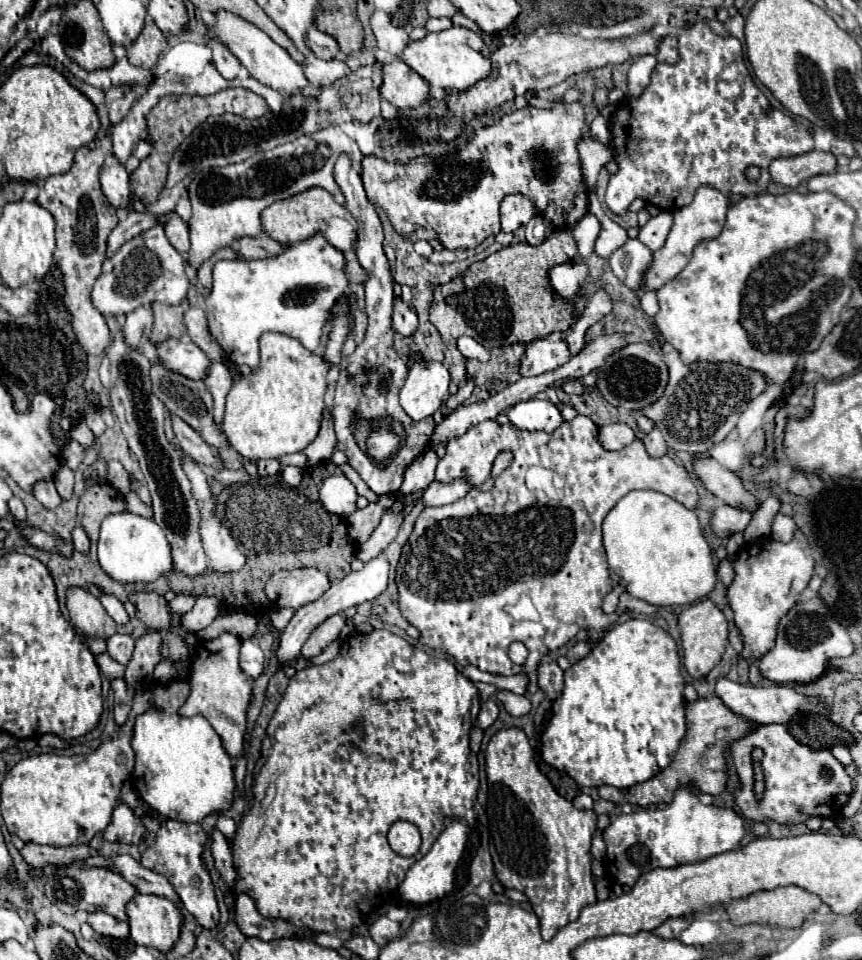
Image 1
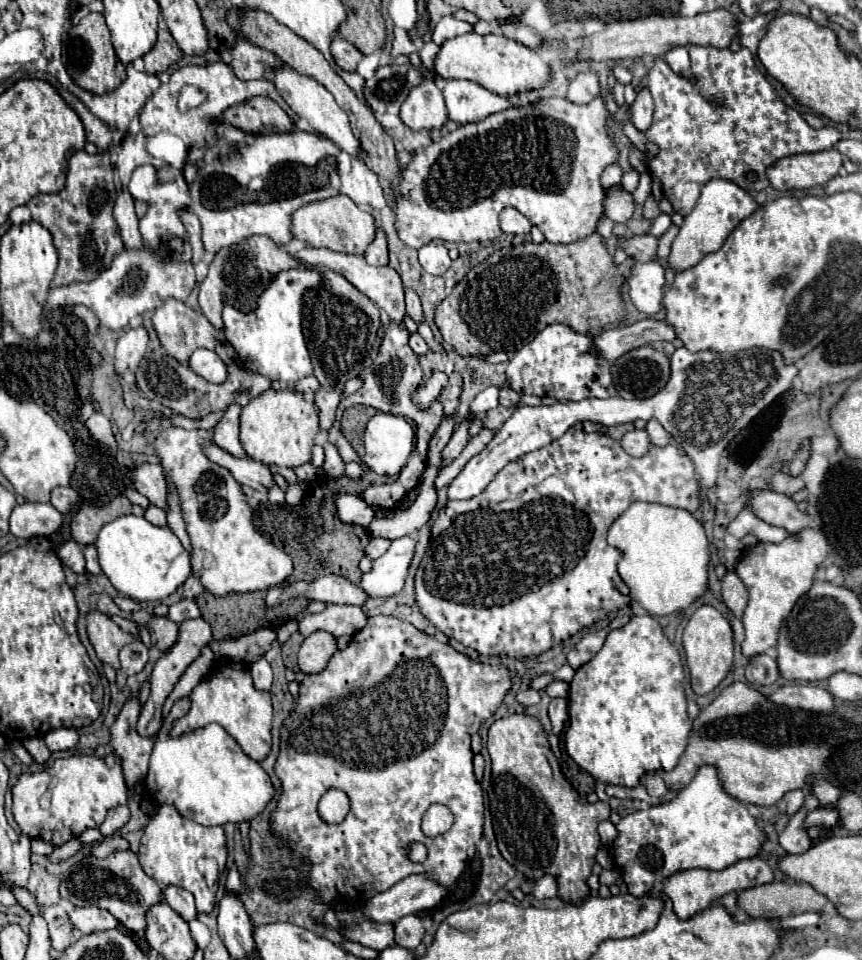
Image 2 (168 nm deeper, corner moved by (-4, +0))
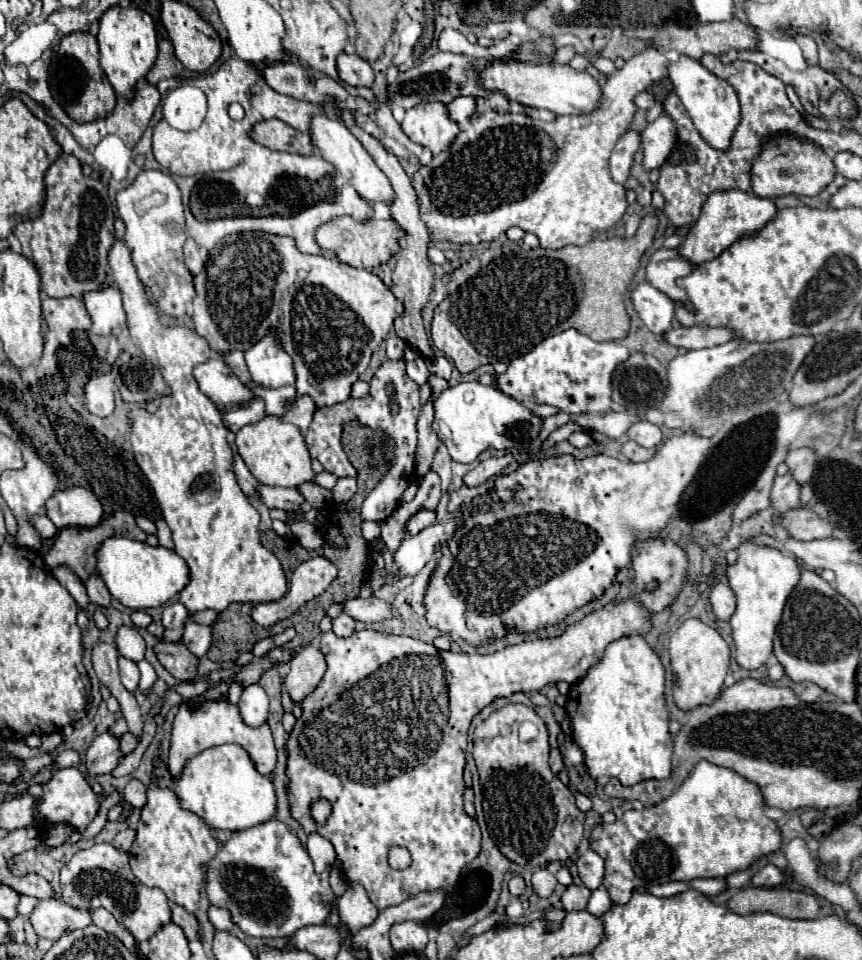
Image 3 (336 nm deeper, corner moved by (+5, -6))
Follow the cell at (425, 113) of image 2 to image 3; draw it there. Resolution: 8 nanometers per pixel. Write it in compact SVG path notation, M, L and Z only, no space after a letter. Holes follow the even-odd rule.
M420 103L418 107L408 109L400 125L414 143L432 149L432 153L450 147L460 131L460 127L446 115L442 103Z

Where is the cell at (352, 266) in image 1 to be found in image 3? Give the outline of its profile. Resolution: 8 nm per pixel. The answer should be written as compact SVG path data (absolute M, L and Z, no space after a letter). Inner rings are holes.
M390 331L388 339L386 339L386 355L388 355L390 359L402 357L402 355L404 355L404 345L406 345L406 343L402 343L402 339L398 339L398 335L396 335L394 331Z

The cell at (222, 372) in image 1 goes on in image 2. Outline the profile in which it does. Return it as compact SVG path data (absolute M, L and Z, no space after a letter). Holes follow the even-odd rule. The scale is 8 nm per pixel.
M239 405L227 407L225 415L215 425L215 437L213 439L215 439L215 445L219 445L227 453L231 453L233 457L247 457L245 449L239 443L239 415L241 415Z

